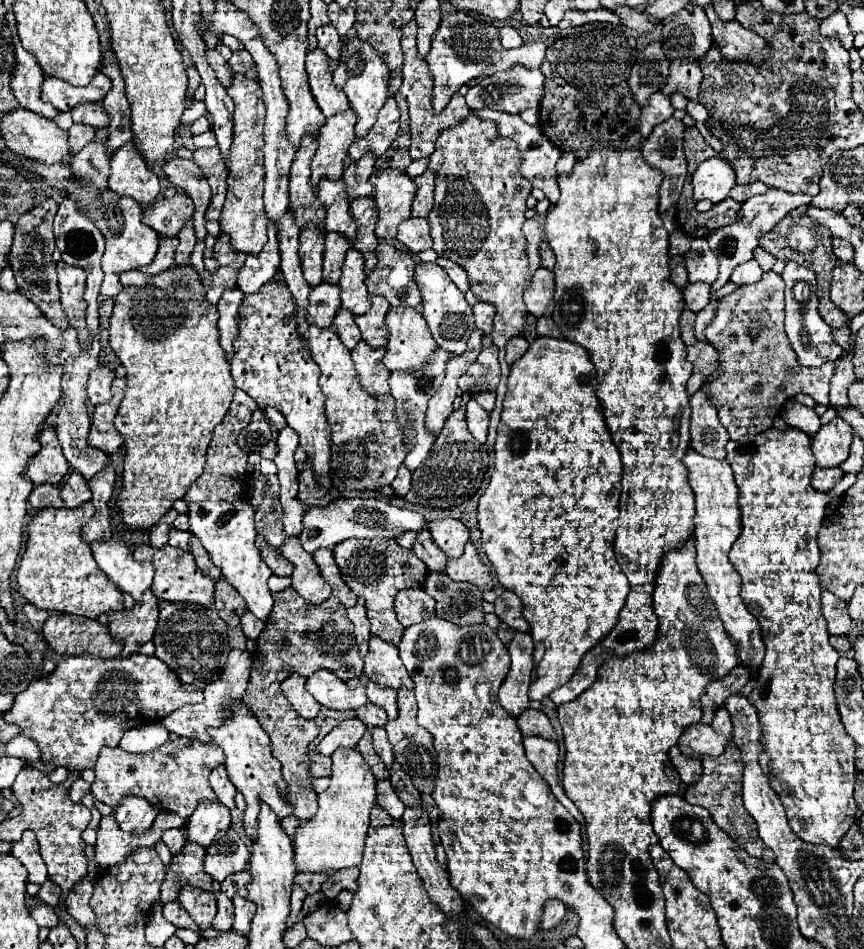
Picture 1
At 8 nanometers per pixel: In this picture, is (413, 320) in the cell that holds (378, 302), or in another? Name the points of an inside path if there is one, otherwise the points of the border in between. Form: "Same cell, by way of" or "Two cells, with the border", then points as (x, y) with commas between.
Two cells, with the border (385, 347), (386, 344), (388, 344), (389, 338), (389, 332), (386, 326), (385, 319), (387, 318), (389, 309), (391, 307)

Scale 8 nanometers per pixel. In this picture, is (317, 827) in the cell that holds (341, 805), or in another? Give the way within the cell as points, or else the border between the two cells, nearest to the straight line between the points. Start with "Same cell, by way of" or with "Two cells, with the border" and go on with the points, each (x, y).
Same cell, by way of (320, 828)

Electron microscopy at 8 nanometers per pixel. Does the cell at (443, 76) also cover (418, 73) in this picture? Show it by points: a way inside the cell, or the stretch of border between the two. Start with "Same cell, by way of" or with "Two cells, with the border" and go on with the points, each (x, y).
Two cells, with the border (425, 58), (434, 79), (434, 112), (436, 114), (441, 113), (446, 108), (446, 106), (448, 106), (451, 98), (456, 93), (458, 93)

